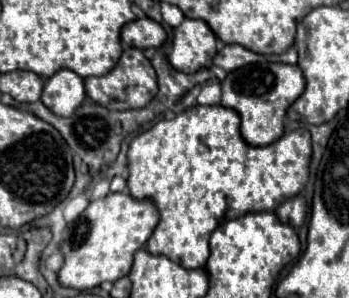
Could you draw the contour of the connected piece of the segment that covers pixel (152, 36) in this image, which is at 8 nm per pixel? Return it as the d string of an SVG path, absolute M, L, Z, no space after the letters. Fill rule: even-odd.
M145 17L145 19L129 21L121 29L121 39L131 47L149 49L149 47L159 47L167 39L167 33L157 21Z

